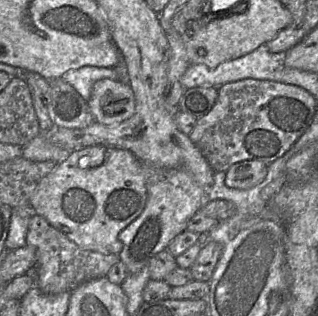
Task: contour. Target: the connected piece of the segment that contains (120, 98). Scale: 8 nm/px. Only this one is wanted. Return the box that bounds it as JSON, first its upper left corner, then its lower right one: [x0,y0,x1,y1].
[87,79,135,124]

